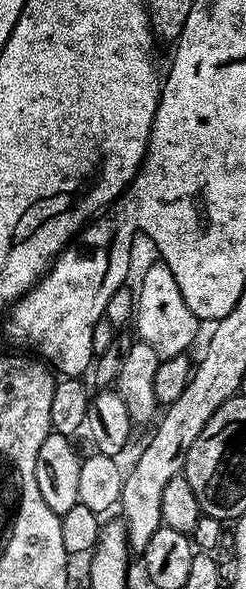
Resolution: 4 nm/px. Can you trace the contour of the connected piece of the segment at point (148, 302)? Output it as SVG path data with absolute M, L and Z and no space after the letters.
M162 263L154 264L144 271L143 278L139 281L133 325L139 328L138 340L149 343L149 347L157 351L160 359L178 357L186 354L187 348L194 343L201 322L193 315L193 311L189 311L189 307L185 307L181 287L177 287L177 279L173 279L173 271L169 271L169 267Z

